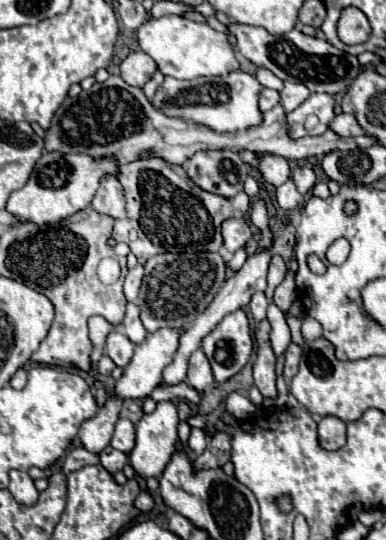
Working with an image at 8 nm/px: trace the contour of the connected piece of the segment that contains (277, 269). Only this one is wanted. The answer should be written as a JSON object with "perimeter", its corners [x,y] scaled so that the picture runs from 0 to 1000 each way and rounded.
{"perimeter":[[[705,472],[699,502],[694,502],[694,535],[689,535],[689,550],[694,550],[694,557],[705,557],[705,543],[710,543],[710,535],[725,528],[725,520],[736,517],[736,509],[741,509],[736,480],[731,480],[725,472]]]}

